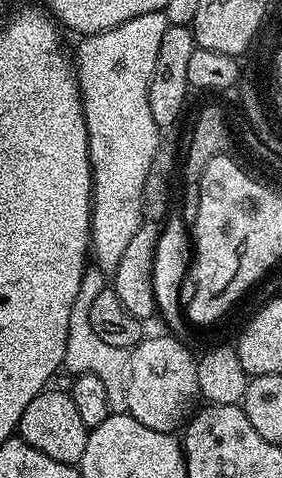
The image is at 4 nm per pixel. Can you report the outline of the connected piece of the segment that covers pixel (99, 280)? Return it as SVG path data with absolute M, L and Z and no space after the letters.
M93 266L87 267L80 282L80 294L76 294L76 302L72 306L72 318L68 322L68 346L64 354L64 368L65 371L70 371L70 374L96 374L96 378L102 379L108 390L108 406L111 413L122 414L127 411L126 383L130 374L131 353L120 346L108 346L108 342L104 342L104 338L100 338L100 334L96 334L96 330L92 330L90 325L92 302L96 299L96 294L100 294L107 284L107 273Z

